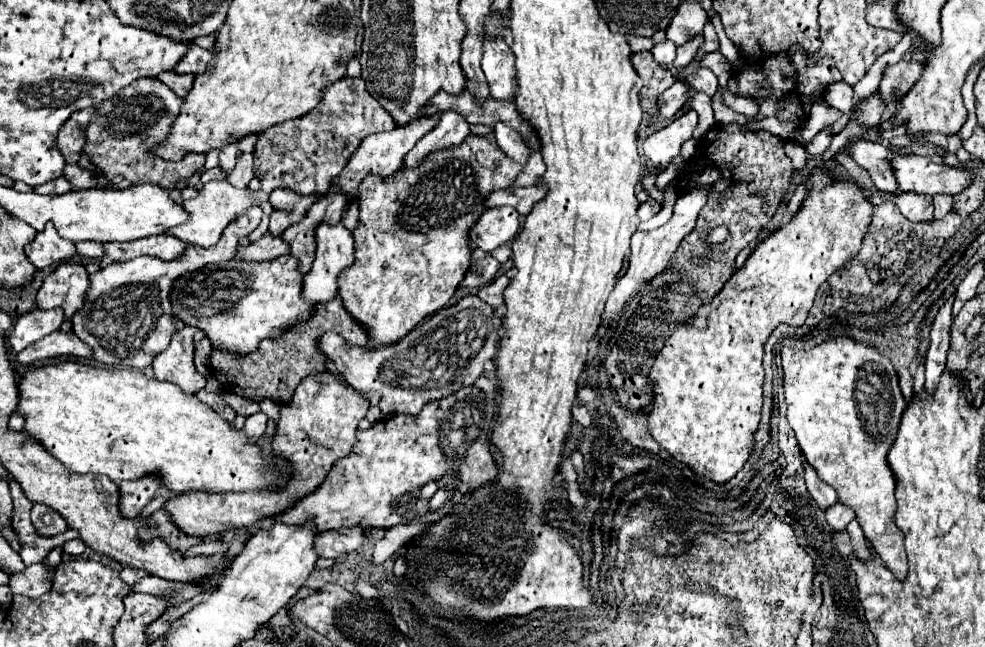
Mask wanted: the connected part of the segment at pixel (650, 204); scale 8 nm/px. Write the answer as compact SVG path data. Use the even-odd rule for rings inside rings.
M649 198L647 202L643 202L643 204L639 206L637 216L639 216L639 220L641 220L641 222L647 222L647 220L651 220L659 210L661 210L661 204L659 204L659 202L655 202L653 198Z

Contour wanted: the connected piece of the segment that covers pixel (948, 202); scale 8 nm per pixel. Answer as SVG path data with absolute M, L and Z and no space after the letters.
M945 194L933 195L934 219L942 219L953 207L953 196Z

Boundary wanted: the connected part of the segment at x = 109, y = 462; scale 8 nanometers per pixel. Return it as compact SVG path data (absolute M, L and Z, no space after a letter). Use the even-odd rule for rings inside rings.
M61 362L29 370L19 382L19 392L21 400L17 412L25 416L23 430L27 430L27 434L39 440L49 454L75 472L105 474L113 482L157 474L163 480L163 486L175 494L183 494L187 490L229 492L233 488L273 490L277 486L277 476L281 472L277 464L267 462L261 456L259 444L251 442L243 430L237 430L207 404L181 392L181 388L171 382L159 382L135 370Z

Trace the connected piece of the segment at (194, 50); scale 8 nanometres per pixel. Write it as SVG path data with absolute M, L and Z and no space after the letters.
M191 44L189 50L185 52L185 56L175 64L175 72L177 74L197 74L197 72L205 72L205 66L209 64L209 60L213 58L213 52L199 48L197 44Z

